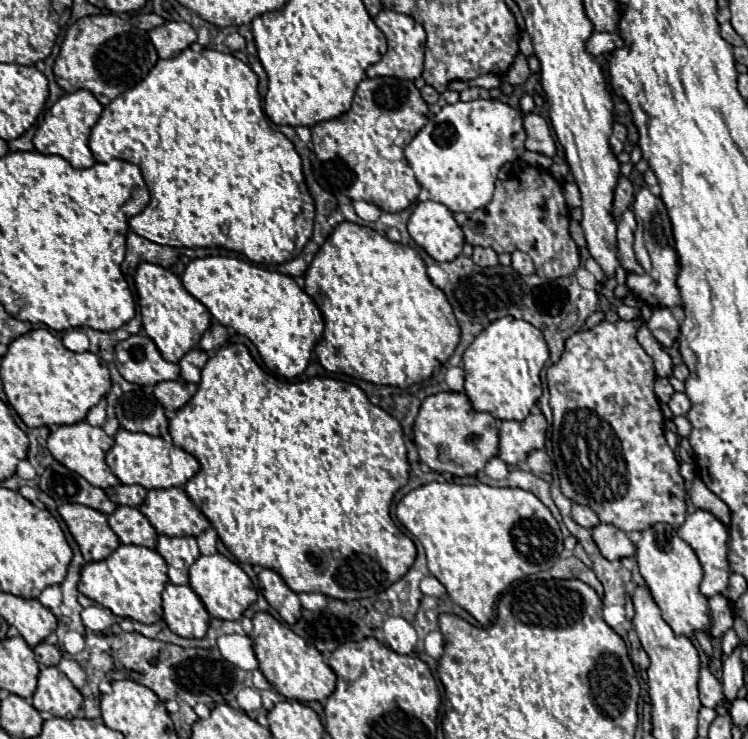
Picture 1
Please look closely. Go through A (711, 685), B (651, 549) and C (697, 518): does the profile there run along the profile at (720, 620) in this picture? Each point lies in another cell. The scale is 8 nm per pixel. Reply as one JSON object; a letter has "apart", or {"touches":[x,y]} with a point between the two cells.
{"A":"apart","B":{"touches":[709,615]},"C":{"touches":[717,594]}}

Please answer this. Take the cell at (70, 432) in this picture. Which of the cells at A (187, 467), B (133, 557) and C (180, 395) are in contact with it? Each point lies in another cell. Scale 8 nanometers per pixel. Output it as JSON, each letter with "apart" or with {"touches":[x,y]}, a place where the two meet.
{"A":{"touches":[108,465]},"B":"apart","C":"apart"}

